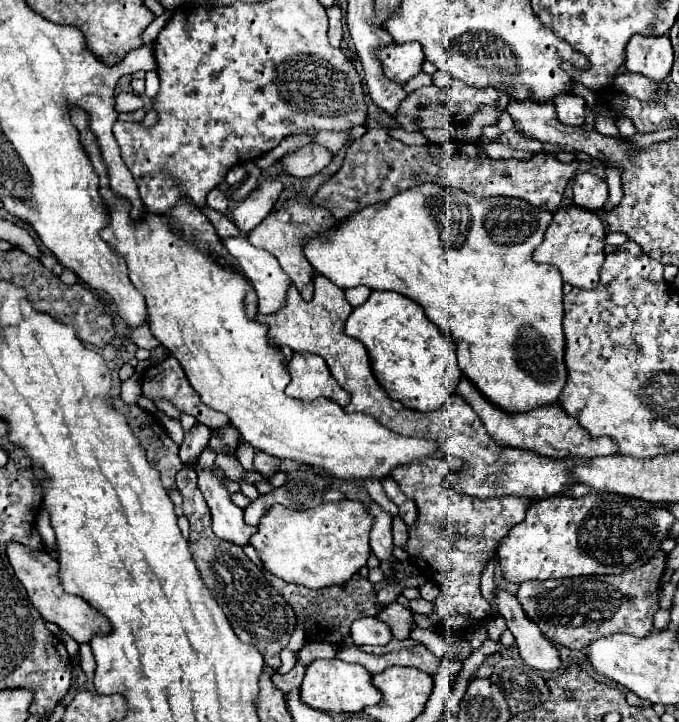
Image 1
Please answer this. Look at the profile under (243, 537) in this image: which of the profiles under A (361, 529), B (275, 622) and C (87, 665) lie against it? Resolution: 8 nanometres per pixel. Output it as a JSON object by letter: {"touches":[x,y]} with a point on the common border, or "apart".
{"A":{"touches":[252,535]},"B":{"touches":[211,514]},"C":"apart"}

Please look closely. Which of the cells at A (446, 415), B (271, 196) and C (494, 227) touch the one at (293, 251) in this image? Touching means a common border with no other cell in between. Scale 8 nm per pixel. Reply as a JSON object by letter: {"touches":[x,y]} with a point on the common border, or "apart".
{"A":{"touches":[300,292]},"B":{"touches":[261,220]},"C":{"touches":[303,244]}}

